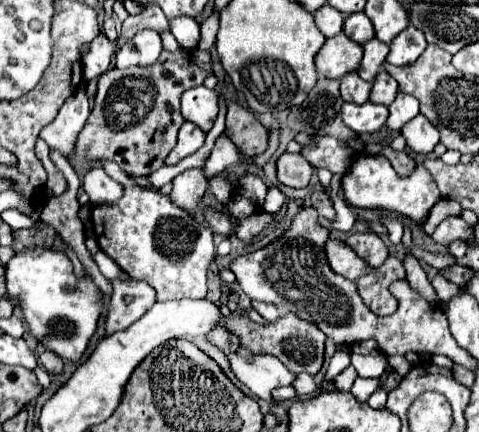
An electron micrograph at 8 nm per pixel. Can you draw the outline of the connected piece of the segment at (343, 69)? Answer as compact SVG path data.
M338 33L322 45L316 55L316 69L328 79L342 79L346 73L356 71L362 61L362 47L348 39L344 33Z

